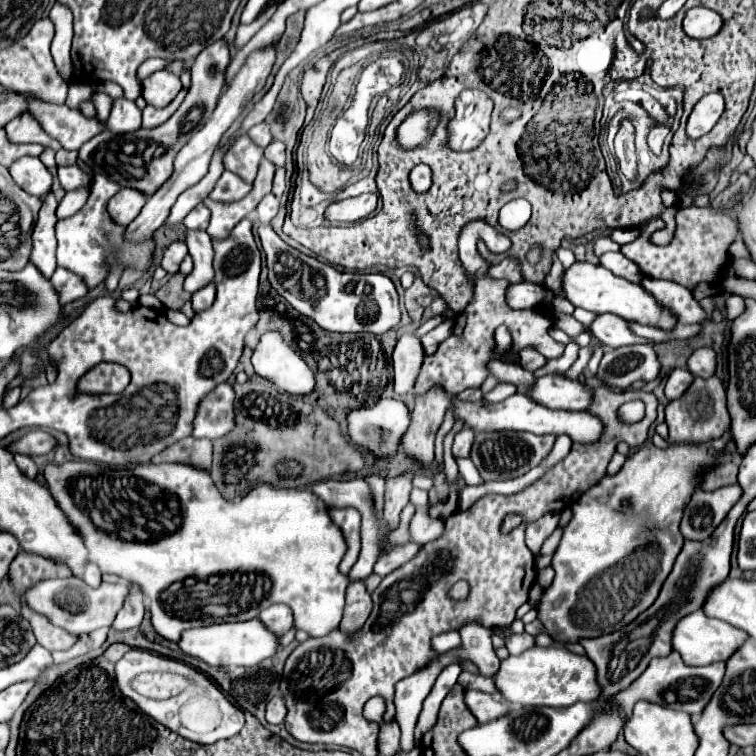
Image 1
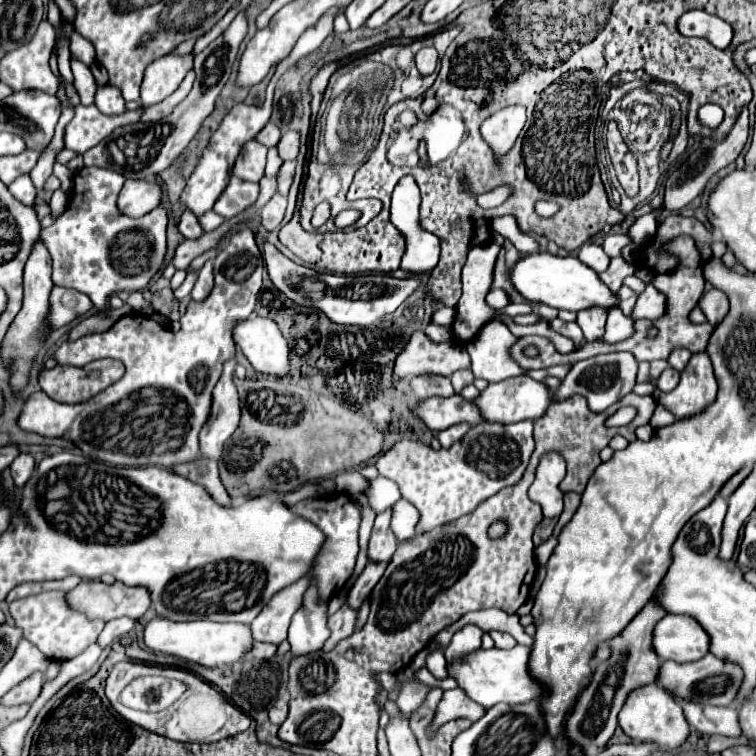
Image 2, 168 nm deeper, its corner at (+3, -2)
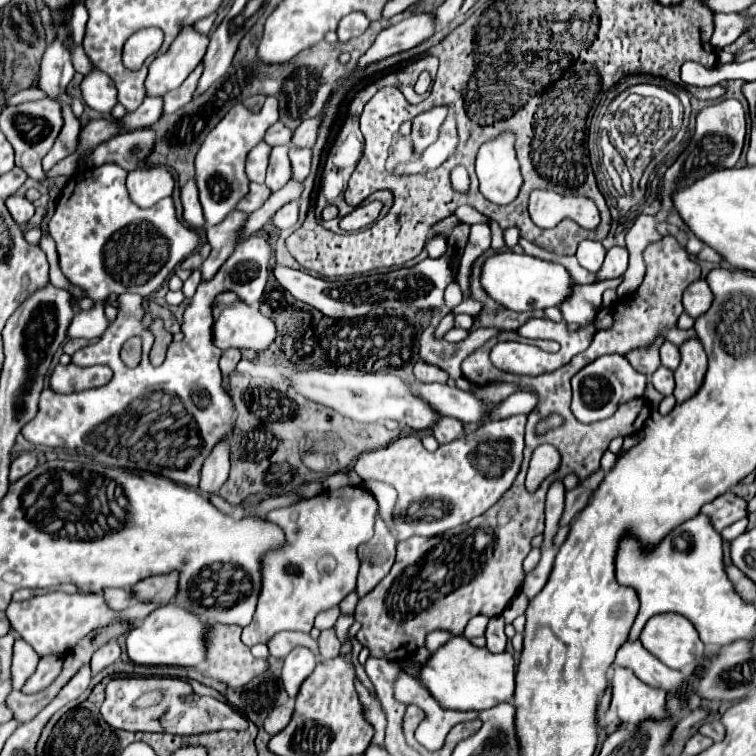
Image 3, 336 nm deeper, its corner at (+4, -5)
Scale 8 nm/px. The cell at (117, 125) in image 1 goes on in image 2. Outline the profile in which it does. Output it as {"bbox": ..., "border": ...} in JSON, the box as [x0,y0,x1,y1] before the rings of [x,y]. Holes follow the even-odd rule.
{"bbox":[94,85,126,115],"border":[[[100,85],[96,89],[96,97],[94,97],[94,105],[104,113],[104,115],[120,115],[122,111],[126,111],[124,107],[124,99],[118,91],[118,87],[114,85]]]}

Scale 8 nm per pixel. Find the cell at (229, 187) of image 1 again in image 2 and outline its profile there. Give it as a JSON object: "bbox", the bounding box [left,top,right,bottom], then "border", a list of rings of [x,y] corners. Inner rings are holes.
{"bbox":[214,177,260,219],"border":[[[232,177],[226,191],[220,195],[220,199],[214,205],[214,211],[226,219],[238,215],[238,211],[244,211],[258,199],[260,187],[258,183],[248,183],[238,177]]]}

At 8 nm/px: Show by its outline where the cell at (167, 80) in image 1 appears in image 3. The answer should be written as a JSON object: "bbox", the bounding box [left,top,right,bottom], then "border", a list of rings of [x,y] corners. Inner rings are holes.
{"bbox":[145,28,209,96],"border":[[[193,28],[181,30],[171,48],[149,64],[149,76],[145,80],[147,96],[163,96],[179,88],[187,74],[203,60],[207,44],[209,38],[197,34]]]}

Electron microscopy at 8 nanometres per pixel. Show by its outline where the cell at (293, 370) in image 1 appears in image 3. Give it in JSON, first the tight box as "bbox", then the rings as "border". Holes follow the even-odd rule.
{"bbox":[213,292,277,352],"border":[[[223,292],[217,296],[215,306],[213,306],[213,318],[215,318],[215,326],[213,326],[215,338],[213,340],[215,340],[215,346],[219,346],[221,350],[239,348],[239,350],[263,352],[273,344],[273,340],[277,336],[275,322],[271,318],[263,316],[257,308],[251,308],[245,302],[241,302],[237,298],[237,294],[233,294],[233,292]]]}

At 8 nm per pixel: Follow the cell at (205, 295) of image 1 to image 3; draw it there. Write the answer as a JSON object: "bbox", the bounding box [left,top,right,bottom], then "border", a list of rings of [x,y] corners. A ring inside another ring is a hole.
{"bbox":[201,210,245,280],"border":[[[233,210],[223,222],[219,222],[217,226],[207,226],[205,228],[205,236],[207,236],[207,242],[211,244],[211,254],[209,258],[203,262],[201,266],[201,276],[203,280],[211,280],[217,270],[223,266],[223,262],[229,258],[229,254],[233,252],[235,248],[235,240],[237,240],[237,234],[245,222],[245,214],[243,212],[237,212]]]}

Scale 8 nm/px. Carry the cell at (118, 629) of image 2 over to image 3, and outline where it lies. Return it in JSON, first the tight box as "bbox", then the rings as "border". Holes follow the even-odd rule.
{"bbox":[91,640,121,674],"border":[[[117,640],[107,642],[107,644],[105,644],[103,648],[99,648],[99,650],[93,654],[93,658],[91,658],[91,670],[93,670],[93,674],[97,674],[97,672],[103,670],[105,666],[113,664],[119,656],[121,656],[121,648],[119,648]]]}

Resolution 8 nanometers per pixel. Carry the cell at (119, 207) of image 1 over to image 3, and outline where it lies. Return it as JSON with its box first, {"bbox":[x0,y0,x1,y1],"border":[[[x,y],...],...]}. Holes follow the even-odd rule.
{"bbox":[127,166,173,208],"border":[[[163,166],[133,170],[127,176],[127,190],[129,190],[129,198],[137,206],[149,208],[149,206],[155,206],[161,198],[171,196],[173,176]]]}

